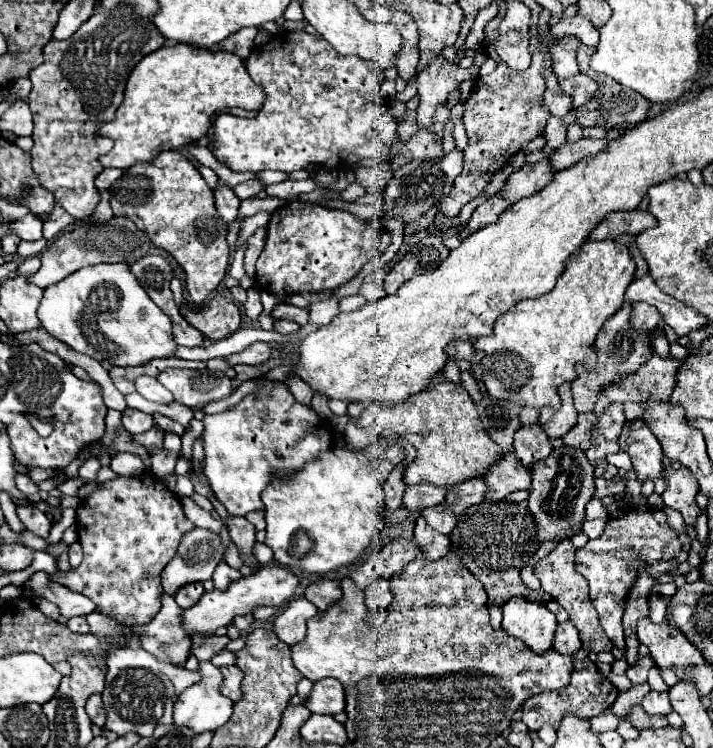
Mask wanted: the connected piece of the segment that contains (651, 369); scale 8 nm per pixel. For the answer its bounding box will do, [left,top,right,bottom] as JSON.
[594,356,680,414]

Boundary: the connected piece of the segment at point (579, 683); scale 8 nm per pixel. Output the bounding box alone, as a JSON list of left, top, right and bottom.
[522,658,618,732]

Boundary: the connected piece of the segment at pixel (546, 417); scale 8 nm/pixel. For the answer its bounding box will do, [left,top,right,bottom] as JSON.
[540,382,578,438]

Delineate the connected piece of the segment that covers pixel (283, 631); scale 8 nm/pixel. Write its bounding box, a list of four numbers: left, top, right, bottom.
[272,598,320,646]

